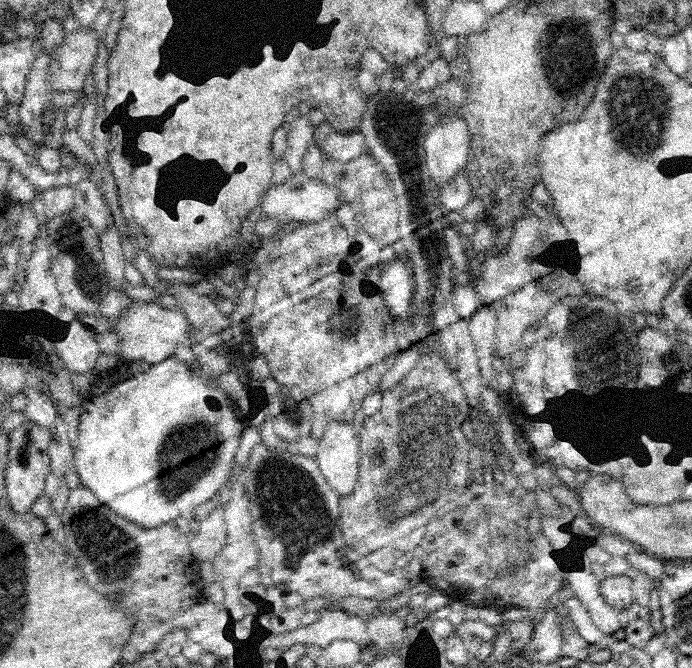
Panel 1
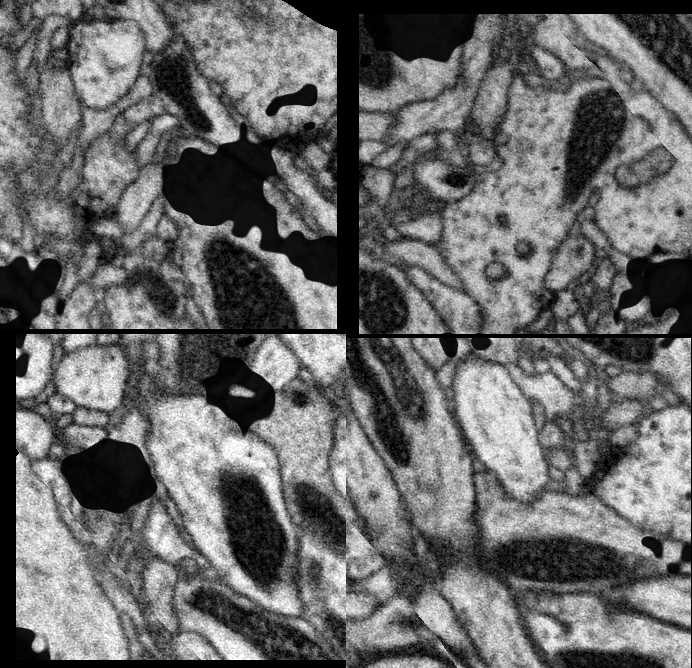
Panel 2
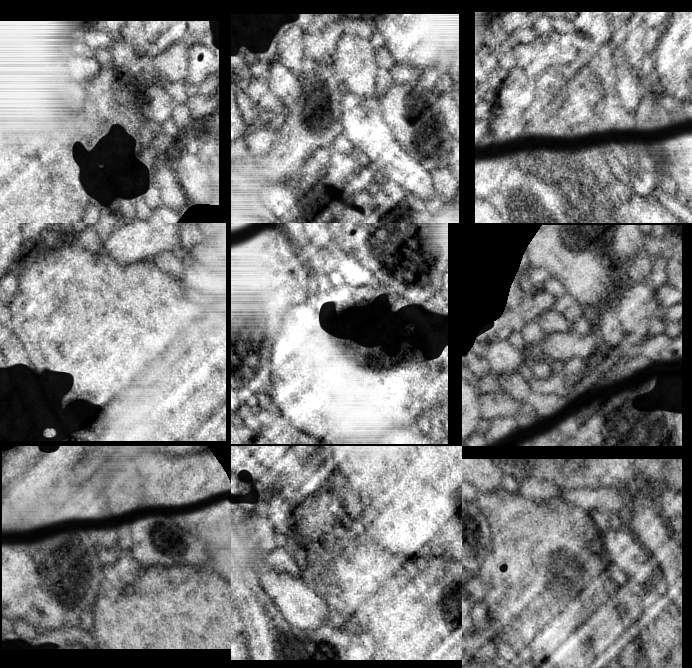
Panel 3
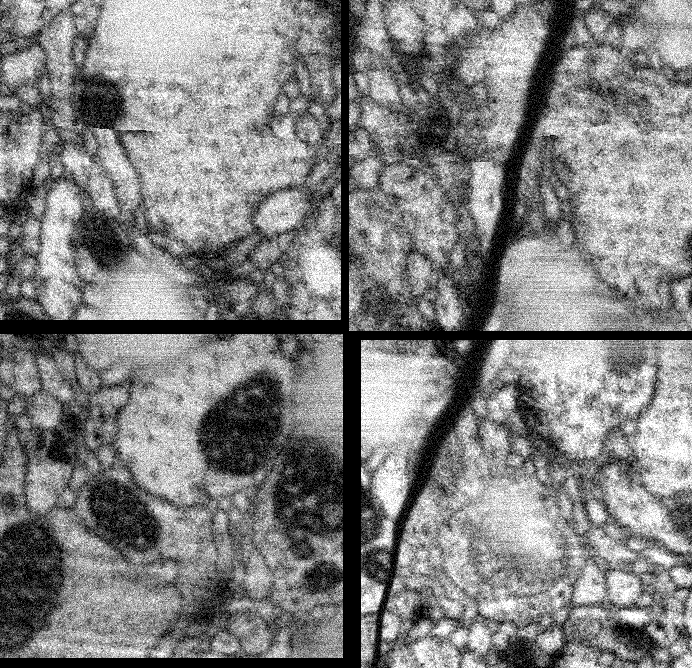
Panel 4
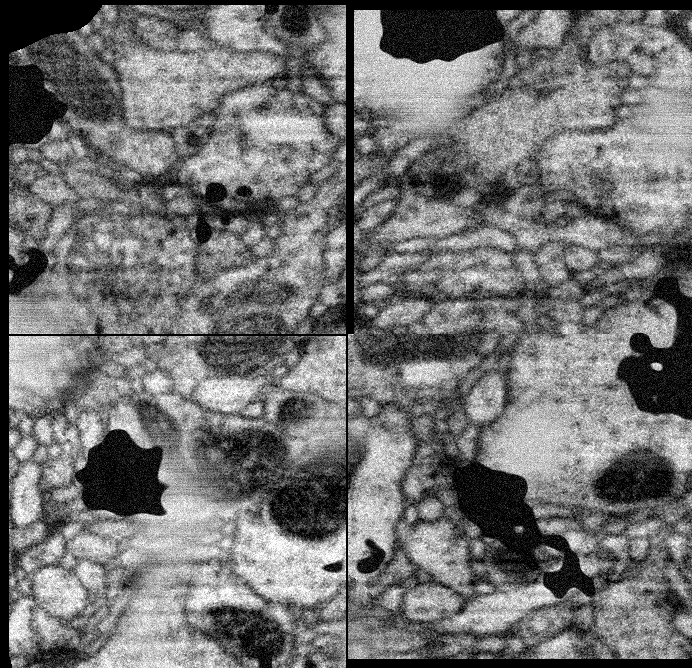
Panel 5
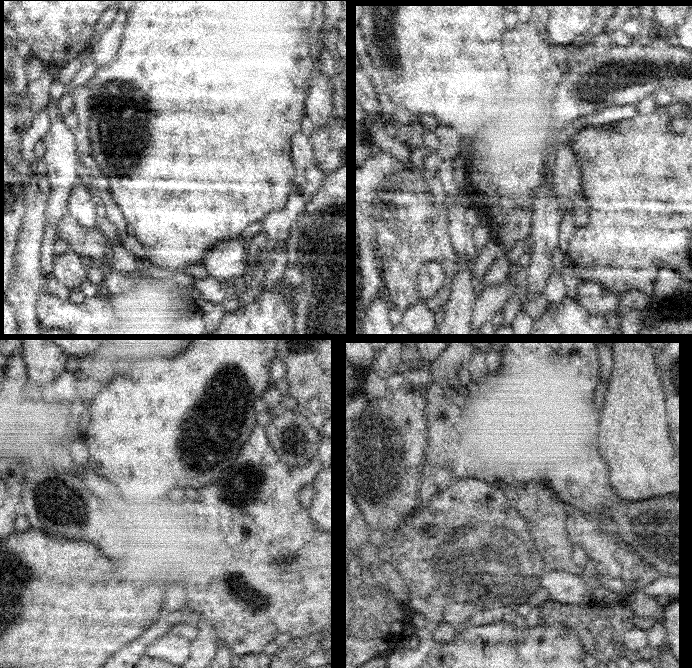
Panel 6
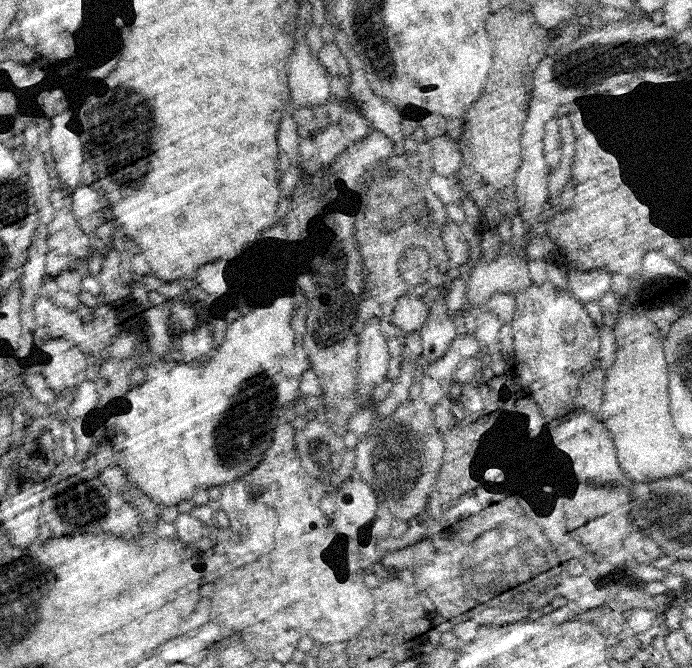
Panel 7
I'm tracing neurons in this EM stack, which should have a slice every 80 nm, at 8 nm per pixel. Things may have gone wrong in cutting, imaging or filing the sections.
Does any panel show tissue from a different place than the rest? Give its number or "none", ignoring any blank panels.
2

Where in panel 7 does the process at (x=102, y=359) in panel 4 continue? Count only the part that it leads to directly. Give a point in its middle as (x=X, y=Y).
(x=64, y=365)

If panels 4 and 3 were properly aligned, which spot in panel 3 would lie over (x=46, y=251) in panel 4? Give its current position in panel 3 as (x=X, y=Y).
(x=377, y=158)

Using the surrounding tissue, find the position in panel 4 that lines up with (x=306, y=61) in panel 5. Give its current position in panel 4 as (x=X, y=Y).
(x=651, y=297)

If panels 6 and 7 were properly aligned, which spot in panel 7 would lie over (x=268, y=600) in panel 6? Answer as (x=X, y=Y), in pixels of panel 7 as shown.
(x=292, y=605)

